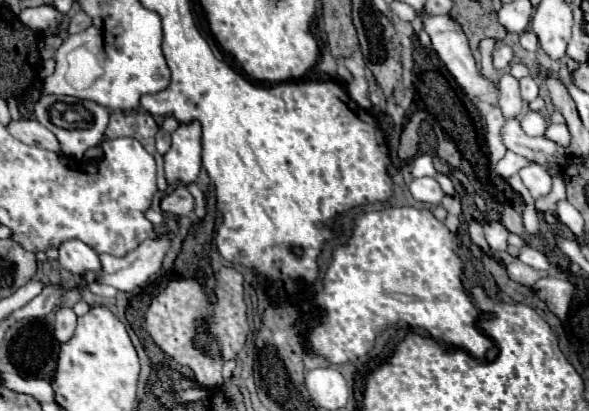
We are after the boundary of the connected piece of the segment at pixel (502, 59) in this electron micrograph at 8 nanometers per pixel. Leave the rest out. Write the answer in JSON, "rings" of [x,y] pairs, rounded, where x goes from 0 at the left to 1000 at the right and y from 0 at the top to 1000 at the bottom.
{"rings":[[[859,105],[842,109],[842,119],[839,119],[839,163],[842,168],[862,163],[869,144],[873,144],[873,124],[869,124],[866,109],[859,109]]]}

